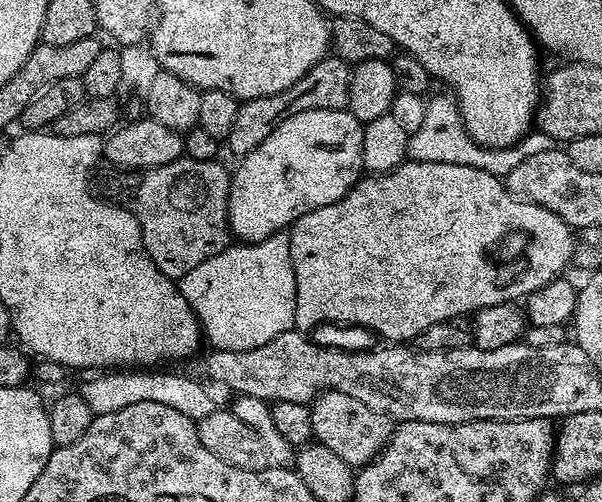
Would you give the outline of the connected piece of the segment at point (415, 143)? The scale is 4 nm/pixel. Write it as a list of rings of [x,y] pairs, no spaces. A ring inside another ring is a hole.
[[[433,98],[425,106],[425,111],[421,114],[421,123],[413,130],[407,138],[407,154],[415,162],[435,162],[447,164],[463,164],[471,168],[479,168],[488,174],[504,176],[519,164],[526,154],[534,154],[536,150],[542,149],[543,142],[540,137],[524,139],[525,148],[521,144],[512,144],[510,146],[480,146],[472,136],[465,131],[465,123],[460,120],[454,120],[449,126],[449,109],[455,106],[454,99]]]

